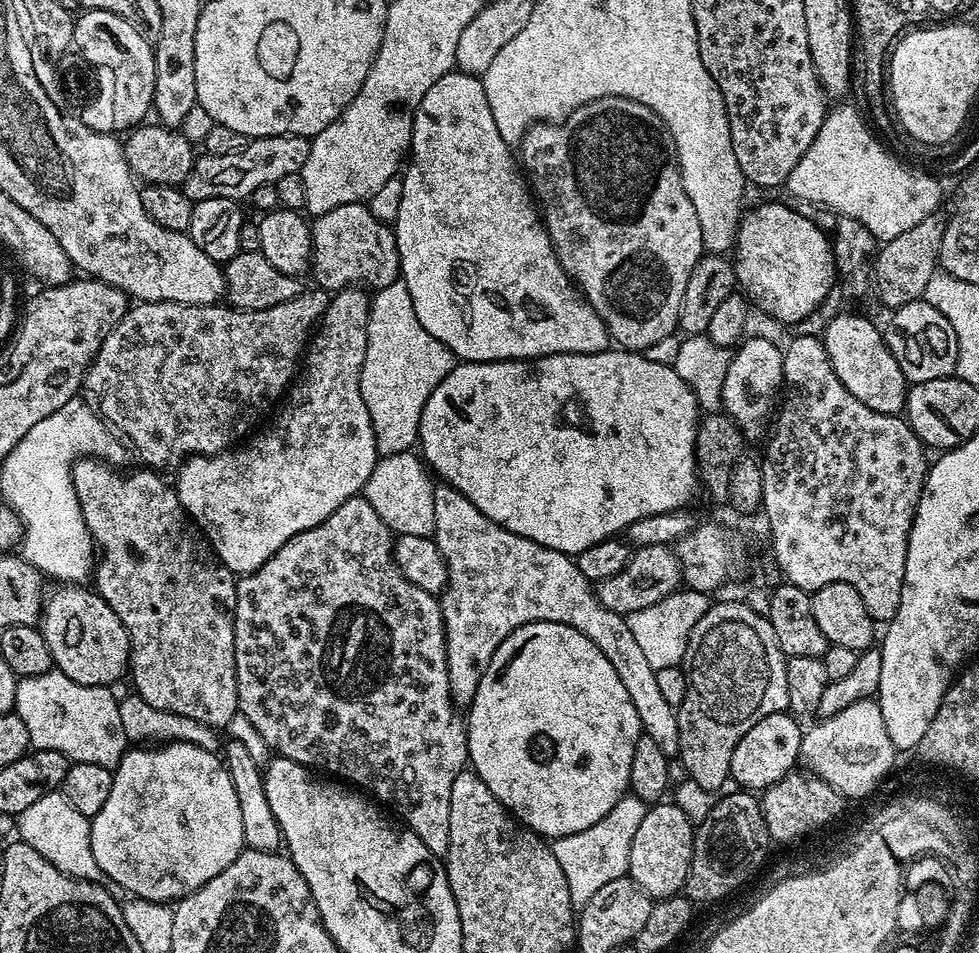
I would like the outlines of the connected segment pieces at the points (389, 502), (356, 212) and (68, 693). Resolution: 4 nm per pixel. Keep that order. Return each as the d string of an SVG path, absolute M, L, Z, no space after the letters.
M415 451L380 456L362 494L366 502L374 506L378 518L382 518L382 522L386 522L388 529L396 536L432 536L435 533L434 480L423 459Z
M364 202L334 206L334 210L311 221L310 275L329 294L353 286L367 286L369 289L379 290L400 279L396 233L389 225L387 228L368 207Z
M55 670L37 676L23 677L16 685L15 713L26 725L29 745L36 750L58 750L72 764L93 764L116 769L120 760L130 747L119 714L120 700L112 697L107 687L82 686L82 682L74 682L74 678L66 678L66 674Z

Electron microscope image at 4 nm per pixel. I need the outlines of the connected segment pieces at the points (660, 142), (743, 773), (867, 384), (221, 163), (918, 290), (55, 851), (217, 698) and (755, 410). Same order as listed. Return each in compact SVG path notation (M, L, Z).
M603 96L594 102L586 102L578 106L568 116L559 122L541 122L531 125L524 133L524 139L518 145L518 160L522 165L523 175L530 185L530 191L542 213L548 237L552 240L554 250L566 270L580 289L588 304L599 314L602 322L608 328L608 335L616 340L621 349L643 350L654 346L654 342L662 342L662 338L673 335L680 322L680 307L682 294L686 294L686 282L690 279L690 270L705 255L702 242L702 226L698 223L698 213L694 211L694 202L690 202L690 194L680 181L680 165L676 163L676 147L672 141L666 122L650 106L642 106L642 102L622 98L621 96Z
M782 711L762 718L762 722L746 730L746 734L742 734L742 742L734 746L734 758L730 758L730 776L733 781L737 780L740 783L737 785L741 789L769 788L797 767L800 760L802 727L800 728L794 717L788 715L787 711Z
M850 315L835 317L822 335L834 374L838 374L842 386L846 386L846 390L850 390L858 402L870 406L870 410L891 416L903 413L910 382L902 374L894 354L890 354L883 331L879 327L876 329L864 316Z
M258 136L249 139L238 154L197 155L182 191L194 202L206 198L230 198L247 201L258 186L276 184L282 174L303 173L306 158L310 158L310 140L307 136Z
M933 214L910 226L898 238L887 241L874 257L874 292L880 295L882 303L888 310L906 306L910 302L921 299L930 278L936 275L942 250L942 234L945 221Z
M63 791L45 792L42 798L38 798L38 802L34 802L34 806L26 806L26 810L22 810L18 817L18 836L23 843L38 850L46 862L66 875L73 876L75 880L101 884L109 894L117 898L125 895L124 888L110 879L94 859L91 819L78 814L78 810L70 806L70 798L66 798Z
M80 458L72 465L72 485L76 497L81 504L82 518L89 528L98 549L98 559L95 561L94 588L100 593L110 610L122 618L122 626L126 626L132 655L130 657L130 680L137 696L140 696L158 711L168 711L174 714L192 718L194 722L203 724L208 730L227 729L228 723L238 714L238 682L236 681L236 655L234 654L234 622L236 616L236 581L237 577L216 557L216 551L204 538L204 533L192 523L191 516L184 511L182 502L178 498L175 487L163 480L161 473L156 470L144 472L120 472L119 467L95 458Z
M764 336L747 340L732 352L732 361L726 370L726 382L722 386L722 408L745 437L763 437L777 411L778 397L784 386L784 353L781 345Z

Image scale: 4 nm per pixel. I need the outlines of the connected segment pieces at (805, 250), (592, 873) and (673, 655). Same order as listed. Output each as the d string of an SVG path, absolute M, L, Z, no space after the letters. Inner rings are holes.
M777 202L777 204L760 204L749 212L747 209L741 215L740 226L736 230L734 263L739 291L755 307L757 304L766 315L781 320L786 326L793 326L800 319L810 315L827 298L837 283L835 258L832 255L829 233L824 233L816 223L815 219L804 217L788 208L785 203Z
M625 794L620 801L602 818L602 822L594 822L587 830L578 830L578 834L566 834L555 837L550 847L554 858L558 858L558 866L562 866L562 874L566 874L566 886L570 890L570 902L573 909L583 908L602 886L614 882L614 878L628 875L630 862L630 842L634 842L634 834L646 818L649 805L642 798Z
M678 590L662 598L662 602L654 602L654 606L634 610L626 619L630 626L630 634L634 634L644 657L650 661L650 666L654 669L675 668L684 664L690 634L694 626L698 626L698 618L706 614L708 607L710 607L709 593Z

